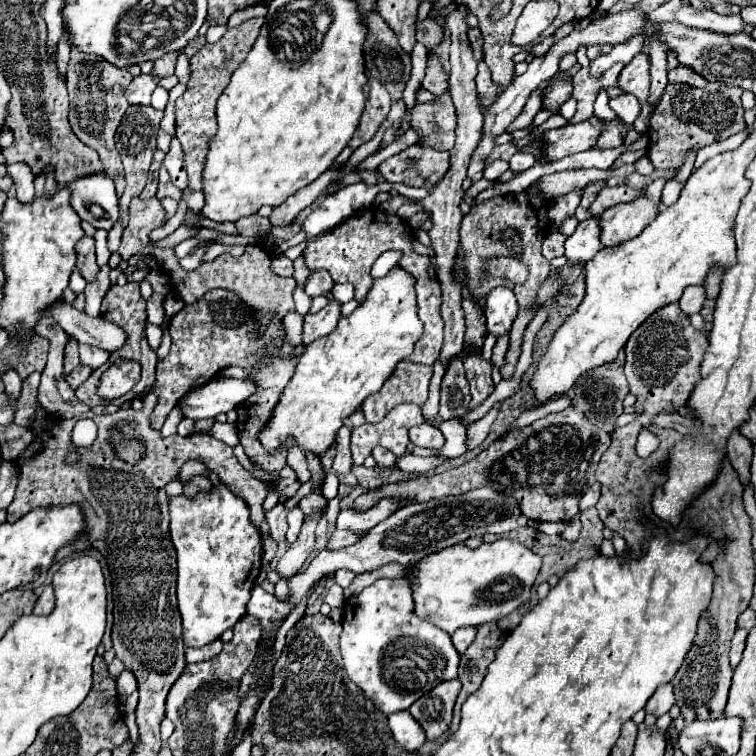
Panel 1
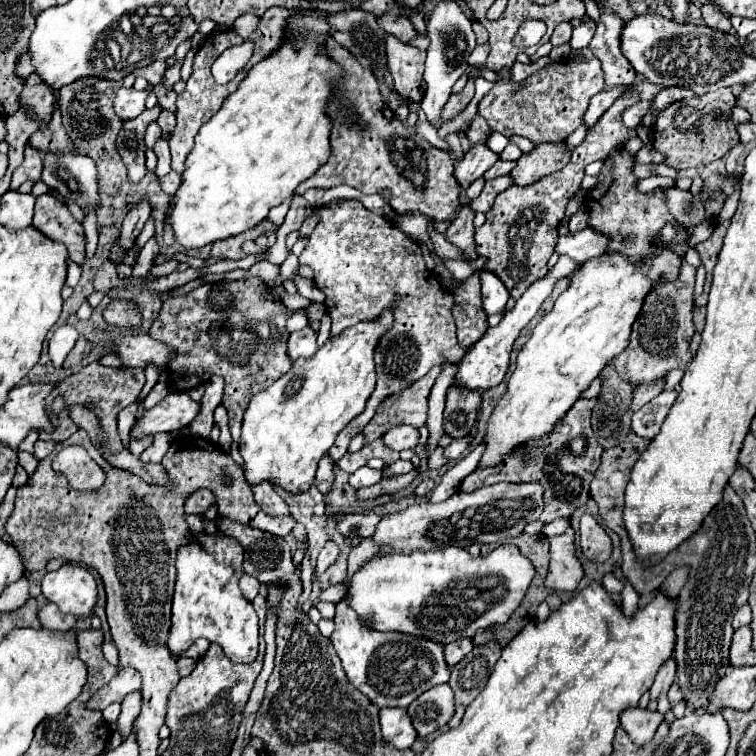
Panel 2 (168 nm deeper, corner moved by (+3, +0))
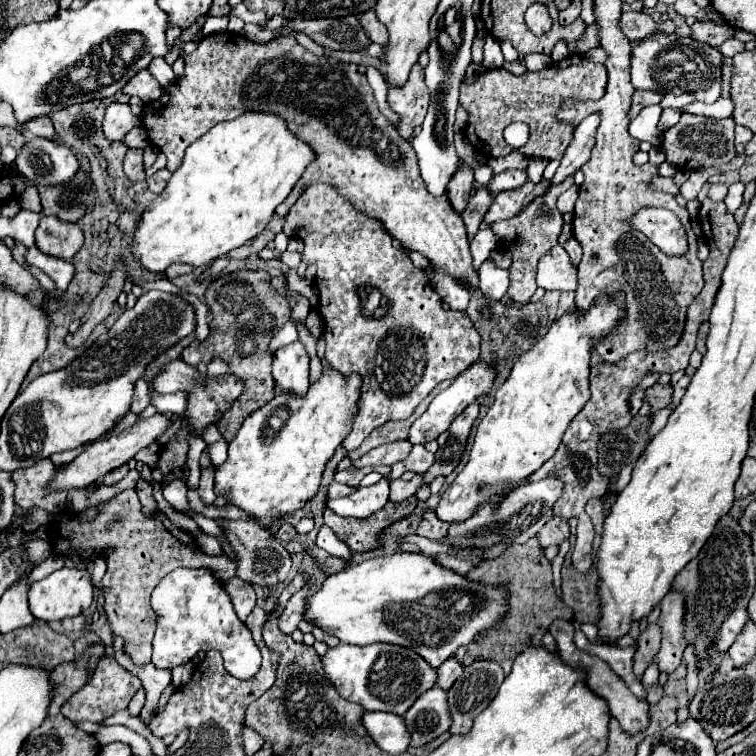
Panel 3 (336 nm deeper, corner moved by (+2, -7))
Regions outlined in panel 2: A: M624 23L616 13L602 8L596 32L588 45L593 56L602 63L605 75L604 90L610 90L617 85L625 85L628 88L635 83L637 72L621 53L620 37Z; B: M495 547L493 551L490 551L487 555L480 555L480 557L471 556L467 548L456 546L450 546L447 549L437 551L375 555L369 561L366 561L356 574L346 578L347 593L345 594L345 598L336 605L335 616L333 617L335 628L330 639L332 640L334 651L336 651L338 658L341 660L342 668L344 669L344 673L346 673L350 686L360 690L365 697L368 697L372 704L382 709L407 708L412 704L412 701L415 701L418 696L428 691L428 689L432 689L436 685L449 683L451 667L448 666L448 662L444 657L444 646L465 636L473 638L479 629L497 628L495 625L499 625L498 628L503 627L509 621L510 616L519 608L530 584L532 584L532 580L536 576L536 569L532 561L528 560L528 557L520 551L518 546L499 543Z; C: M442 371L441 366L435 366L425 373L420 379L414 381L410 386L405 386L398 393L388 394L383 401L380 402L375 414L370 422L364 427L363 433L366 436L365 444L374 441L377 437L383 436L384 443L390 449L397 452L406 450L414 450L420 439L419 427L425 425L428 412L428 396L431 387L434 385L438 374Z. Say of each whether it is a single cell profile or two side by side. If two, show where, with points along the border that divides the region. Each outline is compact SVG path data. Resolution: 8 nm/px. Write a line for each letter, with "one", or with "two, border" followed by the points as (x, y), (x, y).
A: one
B: two, border (344, 599), (374, 628), (383, 631), (408, 632), (415, 636), (438, 641), (443, 646)
C: two, border (417, 428), (402, 422), (390, 427), (383, 435)

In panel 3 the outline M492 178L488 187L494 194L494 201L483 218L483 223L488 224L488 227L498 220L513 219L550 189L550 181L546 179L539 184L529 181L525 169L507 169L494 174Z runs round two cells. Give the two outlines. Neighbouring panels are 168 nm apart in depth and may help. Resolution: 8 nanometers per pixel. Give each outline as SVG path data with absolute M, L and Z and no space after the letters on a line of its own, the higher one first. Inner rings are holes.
M507 169L500 174L494 174L488 184L489 191L494 195L501 191L516 190L521 188L527 181L527 171L519 169Z
M542 179L539 184L533 184L528 180L521 188L501 191L499 194L494 195L494 201L487 210L483 223L488 224L488 227L490 227L498 220L513 219L524 208L529 207L533 200L545 194L550 189L549 183L550 181L546 179Z

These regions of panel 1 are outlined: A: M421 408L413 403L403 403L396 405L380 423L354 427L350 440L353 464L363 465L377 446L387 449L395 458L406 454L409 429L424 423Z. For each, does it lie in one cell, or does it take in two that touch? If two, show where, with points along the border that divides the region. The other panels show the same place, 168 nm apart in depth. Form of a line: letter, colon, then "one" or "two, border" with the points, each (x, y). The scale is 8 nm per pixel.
A: one

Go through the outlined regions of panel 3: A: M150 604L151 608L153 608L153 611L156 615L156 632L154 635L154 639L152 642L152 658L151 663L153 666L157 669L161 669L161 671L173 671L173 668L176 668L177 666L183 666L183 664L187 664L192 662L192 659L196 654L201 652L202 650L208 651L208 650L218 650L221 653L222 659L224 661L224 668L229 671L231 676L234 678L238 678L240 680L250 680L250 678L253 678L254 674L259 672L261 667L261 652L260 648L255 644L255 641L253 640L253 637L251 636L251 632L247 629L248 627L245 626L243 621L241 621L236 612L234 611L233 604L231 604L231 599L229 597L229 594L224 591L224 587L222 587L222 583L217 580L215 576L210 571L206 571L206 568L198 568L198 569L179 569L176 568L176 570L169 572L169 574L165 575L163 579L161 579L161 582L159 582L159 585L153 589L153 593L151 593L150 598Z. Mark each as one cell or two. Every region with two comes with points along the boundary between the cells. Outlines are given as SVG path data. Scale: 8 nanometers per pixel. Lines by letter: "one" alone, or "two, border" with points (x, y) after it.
A: one

